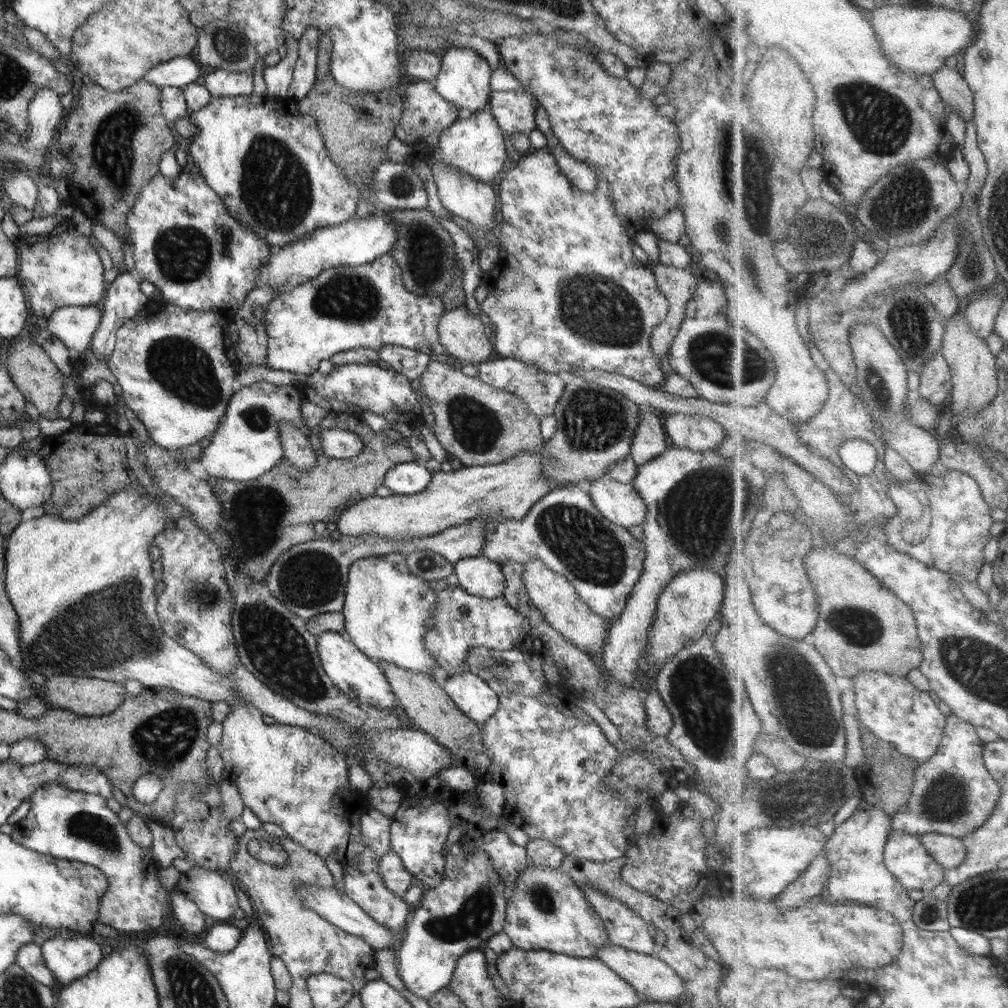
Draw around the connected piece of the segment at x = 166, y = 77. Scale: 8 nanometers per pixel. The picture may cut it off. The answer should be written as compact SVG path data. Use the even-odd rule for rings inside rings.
M188 56L157 65L146 72L142 79L158 87L182 88L186 84L196 83L200 74L202 74L202 66Z

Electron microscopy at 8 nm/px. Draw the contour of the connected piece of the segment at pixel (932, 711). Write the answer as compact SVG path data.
M878 671L858 673L854 682L862 723L878 738L888 741L896 751L919 764L930 761L938 753L946 736L949 716L940 710L935 694L916 687L908 677Z

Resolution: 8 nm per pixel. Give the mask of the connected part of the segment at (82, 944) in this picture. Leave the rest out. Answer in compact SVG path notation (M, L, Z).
M76 932L67 939L56 936L40 945L46 967L56 977L57 988L85 977L104 957L93 933Z

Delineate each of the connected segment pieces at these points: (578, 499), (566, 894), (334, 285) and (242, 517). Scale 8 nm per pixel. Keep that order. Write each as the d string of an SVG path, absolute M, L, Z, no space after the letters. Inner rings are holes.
M569 483L560 487L554 487L554 489L550 490L550 492L546 493L546 496L542 497L536 504L534 504L534 506L532 506L530 512L528 512L522 520L510 520L506 518L498 520L496 524L492 524L490 526L487 536L488 541L482 551L482 555L484 555L484 557L488 557L490 561L496 562L499 565L506 564L508 559L510 559L510 561L526 565L530 557L538 557L538 560L546 564L550 570L565 576L572 583L572 586L574 586L579 598L582 599L596 614L598 614L598 616L602 616L602 618L609 620L616 618L620 616L620 613L623 613L629 593L632 592L634 585L640 580L640 575L642 575L643 571L645 557L645 544L643 541L634 538L626 527L614 524L606 517L602 516L602 513L594 506L590 495L586 491L586 487L576 483Z
M530 865L516 877L506 895L503 931L511 938L514 947L547 950L574 958L594 958L600 948L610 944L602 917L588 903L578 884L560 869Z
M391 254L383 255L374 259L371 264L362 266L336 266L324 270L315 278L306 280L302 285L293 287L292 289L282 291L278 297L270 302L268 311L264 316L266 319L265 331L267 334L267 352L265 366L274 370L283 370L294 372L296 374L312 374L319 369L319 364L322 360L331 359L334 354L338 352L346 352L346 350L358 350L358 348L370 348L372 350L380 350L384 346L399 345L408 347L418 352L425 352L429 355L442 355L447 354L446 349L442 347L439 342L439 335L437 332L439 318L445 312L444 304L437 297L418 296L406 290L402 278L400 266L396 263L396 259Z
M331 411L320 424L310 429L308 439L316 451L316 462L308 470L298 472L294 464L283 457L274 468L254 480L240 482L218 477L207 479L224 510L224 526L232 538L234 562L238 562L242 570L256 582L264 581L283 552L292 546L319 540L320 534L314 531L315 522L335 523L349 506L376 495L376 488L383 484L386 473L393 466L416 460L408 439L392 440L384 430L372 431L359 414L349 412ZM324 429L354 429L364 440L362 452L353 460L326 456L320 440Z

